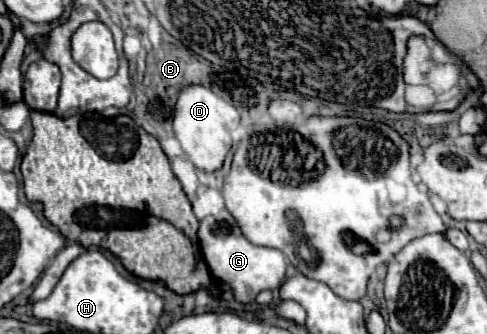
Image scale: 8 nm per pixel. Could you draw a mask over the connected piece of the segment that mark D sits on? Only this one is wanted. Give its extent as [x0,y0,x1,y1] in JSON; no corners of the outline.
[173,86,239,172]

